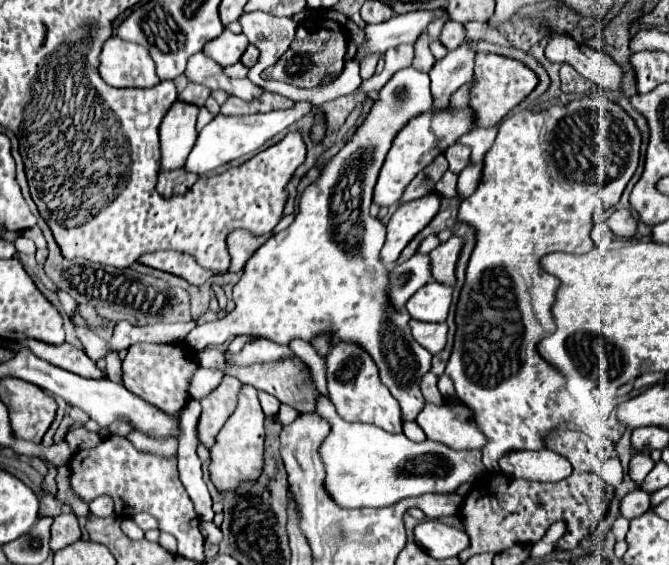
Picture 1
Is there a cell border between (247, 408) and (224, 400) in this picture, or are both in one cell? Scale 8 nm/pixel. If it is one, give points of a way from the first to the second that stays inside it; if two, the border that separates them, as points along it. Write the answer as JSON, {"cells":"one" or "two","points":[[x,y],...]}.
{"cells":"two","points":[[210,450],[213,449],[214,443],[217,441],[220,429],[224,427],[230,415],[236,410],[237,396],[243,384]]}

